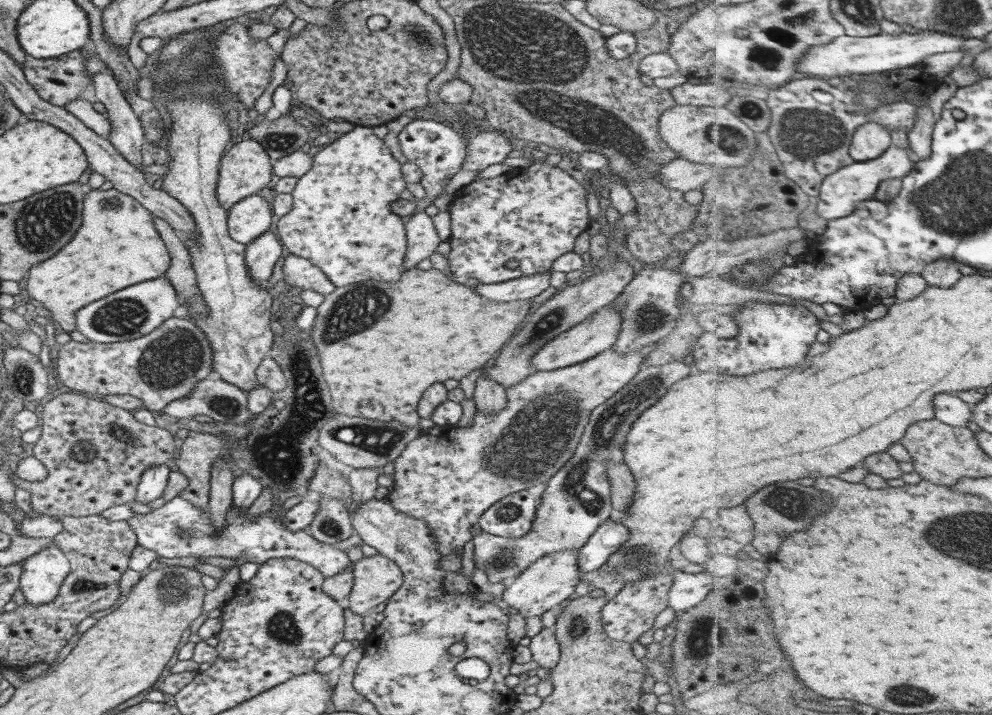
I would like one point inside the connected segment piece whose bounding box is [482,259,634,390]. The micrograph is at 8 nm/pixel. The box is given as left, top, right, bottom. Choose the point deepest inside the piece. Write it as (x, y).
(571, 305)

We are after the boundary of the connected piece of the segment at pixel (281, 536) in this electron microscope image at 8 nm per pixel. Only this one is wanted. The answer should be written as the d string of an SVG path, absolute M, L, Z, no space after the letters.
M176 496L172 500L166 501L166 503L155 510L151 510L151 512L148 512L147 514L141 515L140 513L134 515L132 518L128 518L127 523L128 526L136 533L137 536L137 544L140 546L143 546L144 548L153 550L157 556L163 556L166 558L184 558L184 556L223 556L226 558L247 558L247 562L255 562L259 563L260 565L263 562L270 561L272 559L277 559L277 558L293 558L296 559L297 561L302 561L302 562L307 562L309 565L314 566L314 568L317 568L320 572L320 574L324 575L326 578L330 576L334 576L335 574L340 574L347 566L351 566L353 564L352 561L350 561L350 558L348 557L348 553L345 551L342 551L340 549L336 549L332 547L332 545L328 545L324 542L320 542L319 540L316 540L312 535L308 533L306 530L297 530L296 532L292 532L291 530L288 530L284 525L283 522L281 521L281 517L278 517L278 512L282 512L282 504L274 504L274 506L267 512L264 513L263 515L260 515L258 519L254 519L254 521L249 521L246 519L246 511L247 510L239 510L239 508L235 508L233 504L231 505L231 508L229 508L229 511L227 512L227 519L226 519L226 524L223 526L223 528L214 528L211 523L211 516L209 516L209 509L201 510L200 508L196 508L189 500L186 498L182 498L181 496Z

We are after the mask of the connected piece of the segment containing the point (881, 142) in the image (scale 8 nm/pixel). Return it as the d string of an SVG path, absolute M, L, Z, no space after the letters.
M871 122L856 131L851 153L857 162L871 161L882 157L893 144L892 131L879 122Z

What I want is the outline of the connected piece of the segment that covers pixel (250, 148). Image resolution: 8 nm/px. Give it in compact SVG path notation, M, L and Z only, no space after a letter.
M243 135L221 158L219 181L216 188L216 200L228 212L240 200L249 196L266 193L266 186L272 180L272 160L264 147L247 135Z

